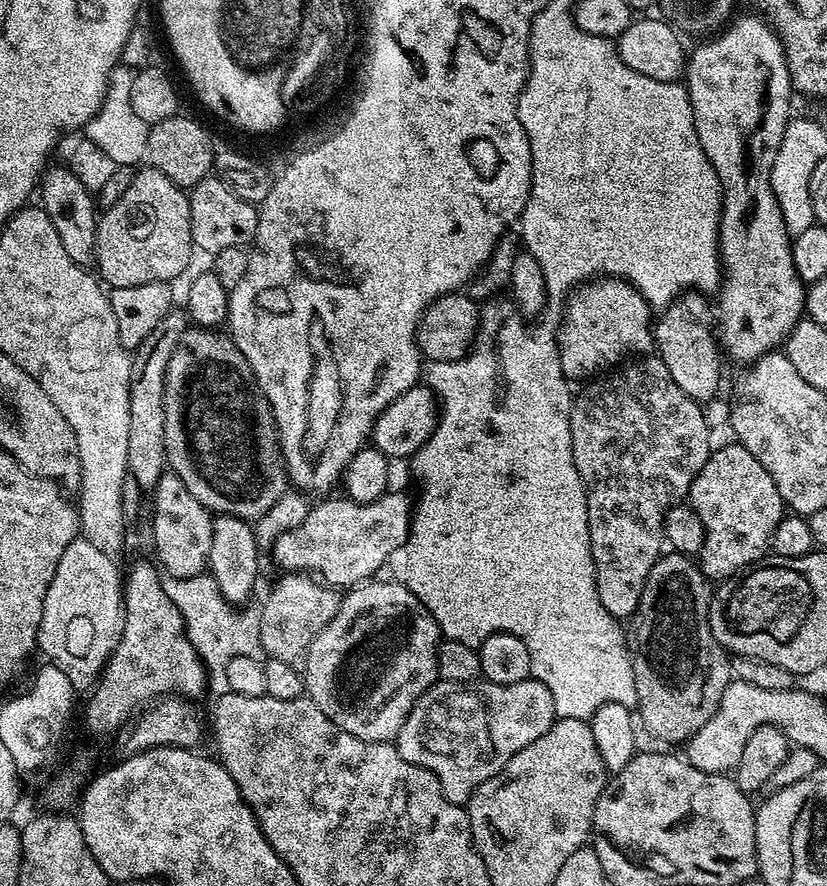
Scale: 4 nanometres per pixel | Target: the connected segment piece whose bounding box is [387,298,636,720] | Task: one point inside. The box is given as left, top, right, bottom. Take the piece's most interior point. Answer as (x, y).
(499, 542)

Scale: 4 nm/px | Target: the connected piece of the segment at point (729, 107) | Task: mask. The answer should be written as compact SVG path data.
M737 15L719 34L713 35L709 44L700 44L696 49L689 51L686 56L686 67L682 77L683 83L688 89L690 106L694 110L694 126L698 130L698 142L710 158L710 162L716 171L716 177L720 180L722 195L720 198L720 254L722 257L722 293L724 292L724 304L728 309L724 312L724 317L718 320L718 340L722 345L723 351L728 352L736 360L751 362L758 357L764 356L767 352L779 349L787 340L788 336L794 330L794 326L805 315L804 300L806 297L805 281L800 279L798 270L794 266L792 257L792 245L790 243L790 233L784 215L780 209L778 198L772 189L772 163L776 157L776 151L780 149L780 143L784 137L784 131L790 119L788 113L788 99L794 96L792 79L788 77L788 67L784 57L784 47L782 42L776 36L776 30L768 23L763 15L740 16Z

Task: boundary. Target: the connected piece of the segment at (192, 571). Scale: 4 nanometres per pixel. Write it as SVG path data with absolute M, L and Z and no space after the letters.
M166 470L158 478L152 496L152 544L156 547L159 567L168 576L190 578L199 576L208 567L210 542L212 541L213 513L186 490L182 478Z

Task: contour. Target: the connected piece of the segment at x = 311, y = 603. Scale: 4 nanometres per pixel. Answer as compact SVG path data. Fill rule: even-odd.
M290 572L281 577L281 580L273 586L272 593L265 598L264 605L259 605L258 608L260 641L264 648L262 652L265 657L273 656L280 659L281 662L299 665L308 655L308 647L312 645L314 638L326 626L326 622L330 622L330 618L334 618L341 597L338 595L337 589L321 582L315 575Z

